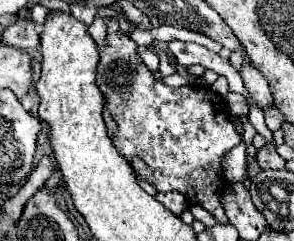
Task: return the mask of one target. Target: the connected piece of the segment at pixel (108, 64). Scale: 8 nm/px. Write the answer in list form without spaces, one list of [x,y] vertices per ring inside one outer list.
[[[107,17],[107,47],[99,45],[99,65],[97,65],[97,77],[95,85],[99,87],[105,107],[109,109],[111,117],[117,123],[117,131],[111,137],[117,151],[129,161],[133,171],[151,183],[157,191],[179,191],[187,197],[187,201],[201,205],[205,211],[209,211],[217,223],[227,225],[227,215],[221,203],[221,197],[227,191],[227,183],[223,177],[223,159],[235,145],[241,143],[241,137],[235,131],[235,125],[229,117],[229,111],[225,107],[225,101],[221,95],[213,93],[209,87],[167,87],[161,81],[155,81],[147,65],[141,61],[137,53],[137,45],[119,31],[119,19]]]

